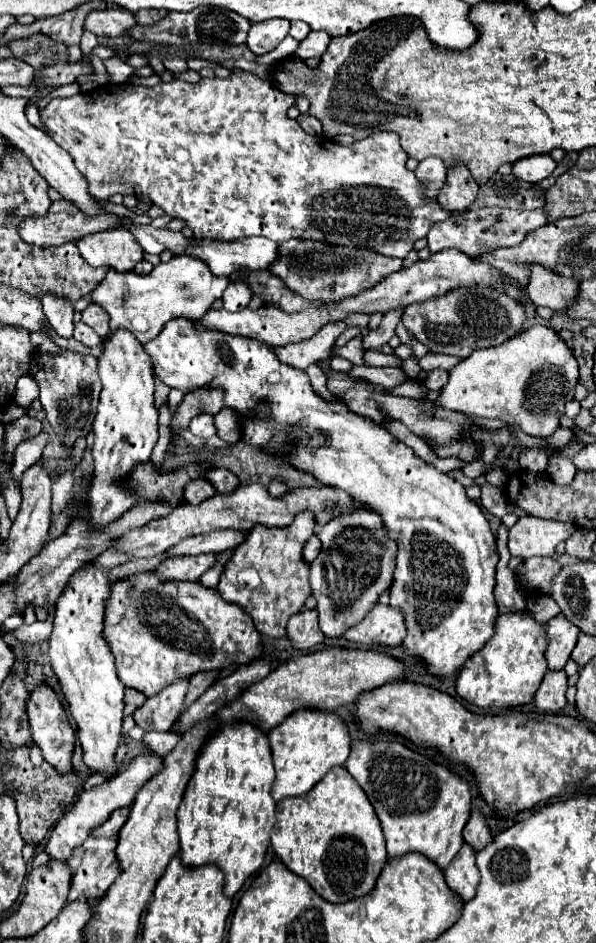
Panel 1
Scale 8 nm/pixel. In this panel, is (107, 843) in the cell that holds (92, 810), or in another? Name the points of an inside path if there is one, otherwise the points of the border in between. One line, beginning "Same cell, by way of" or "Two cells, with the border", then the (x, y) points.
Two cells, with the border (66, 861), (71, 858), (74, 848), (83, 843), (95, 827), (107, 821), (113, 811), (123, 807), (130, 807)

